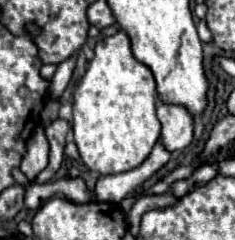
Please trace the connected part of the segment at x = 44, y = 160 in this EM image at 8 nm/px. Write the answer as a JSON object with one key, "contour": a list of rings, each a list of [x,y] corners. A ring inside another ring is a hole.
{"contour":[[[40,126],[34,130],[32,138],[28,140],[28,152],[20,164],[20,170],[26,174],[30,182],[34,182],[34,178],[48,166],[48,152],[50,152],[50,144],[44,134],[44,128]]]}

